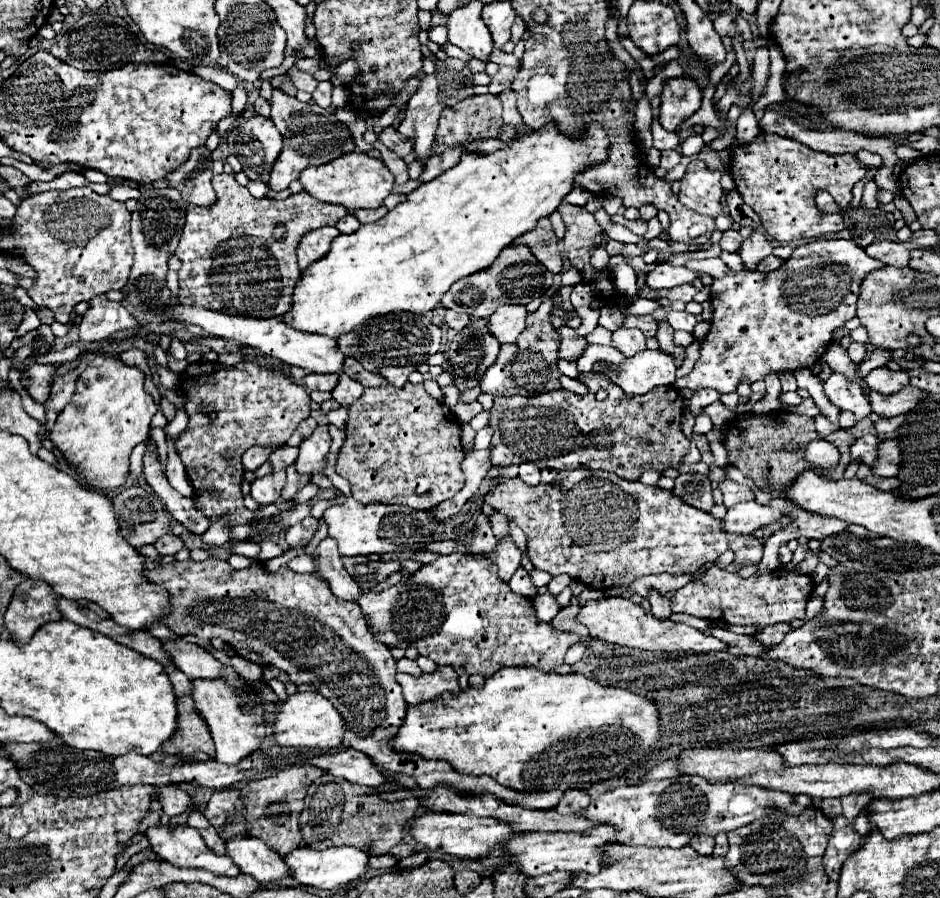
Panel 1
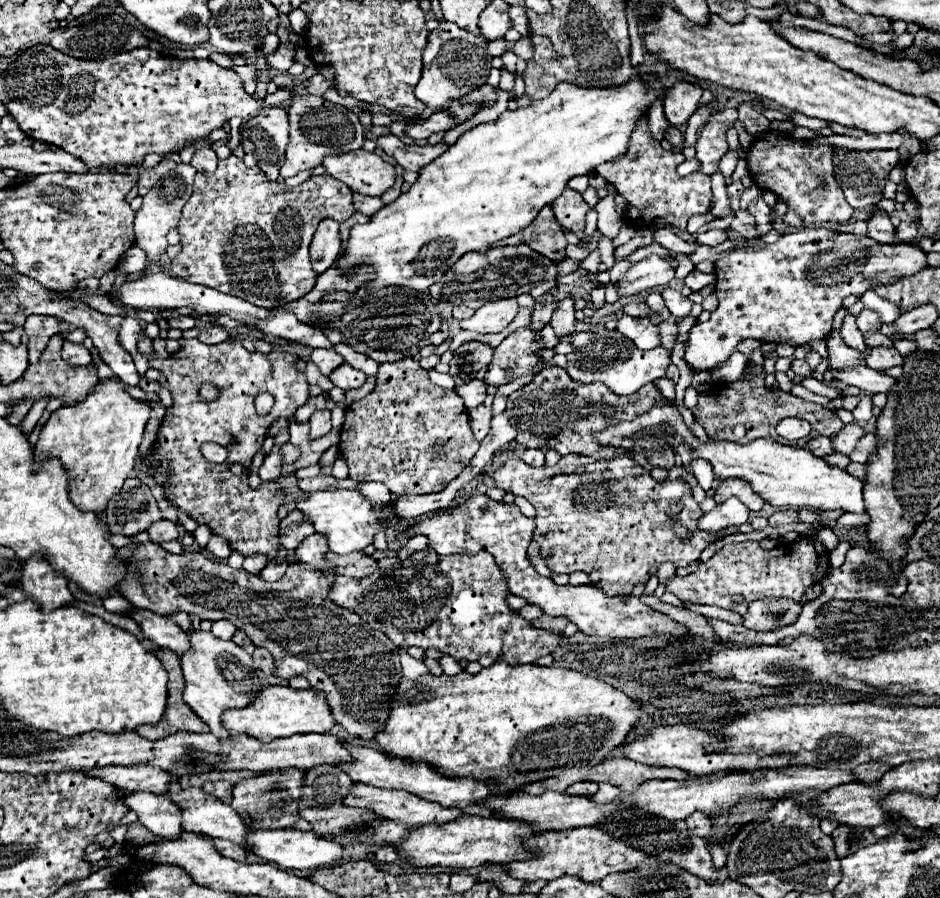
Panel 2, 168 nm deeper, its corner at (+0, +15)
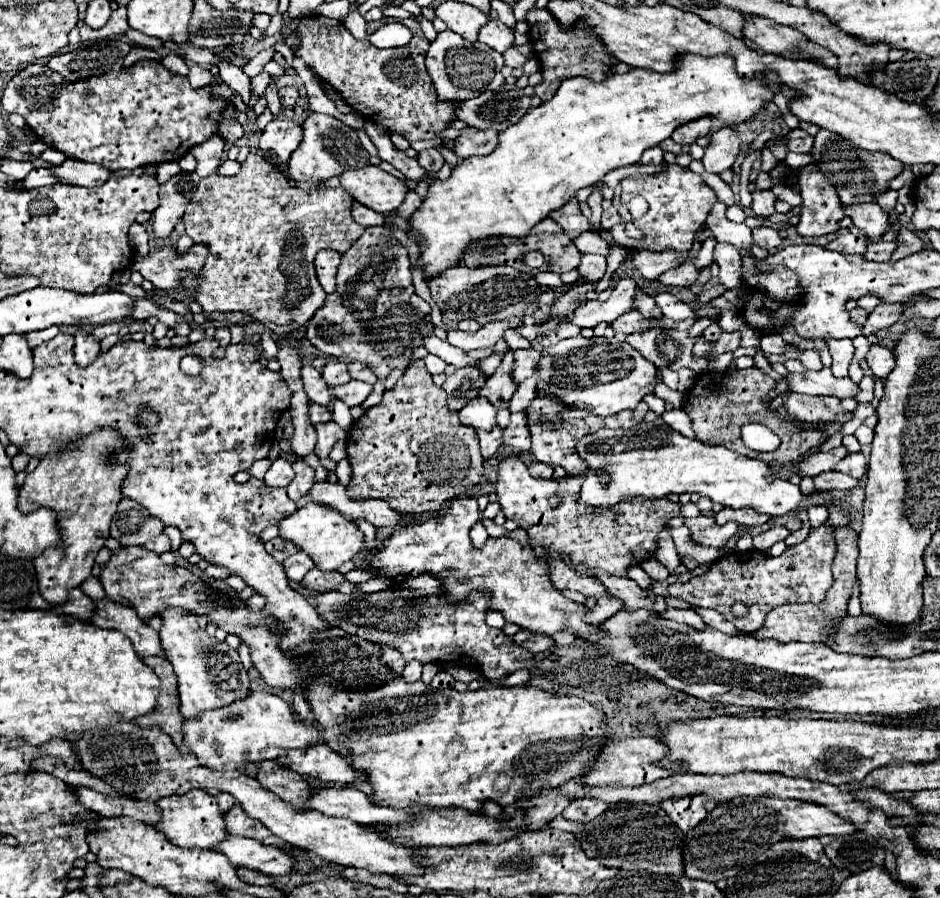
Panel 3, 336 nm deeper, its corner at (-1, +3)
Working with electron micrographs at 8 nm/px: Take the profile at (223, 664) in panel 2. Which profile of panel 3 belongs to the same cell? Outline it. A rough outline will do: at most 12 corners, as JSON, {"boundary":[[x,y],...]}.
{"boundary":[[167,608],[159,634],[187,720],[243,700],[237,650]]}

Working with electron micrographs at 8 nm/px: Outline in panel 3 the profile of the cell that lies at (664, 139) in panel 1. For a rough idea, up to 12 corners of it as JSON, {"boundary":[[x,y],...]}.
{"boundary":[[659,146],[647,148],[641,164],[661,164],[663,150]]}

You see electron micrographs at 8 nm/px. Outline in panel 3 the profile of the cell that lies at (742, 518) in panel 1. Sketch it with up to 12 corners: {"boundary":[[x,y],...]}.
{"boundary":[[737,522],[691,528],[701,546],[723,548],[739,532]]}

